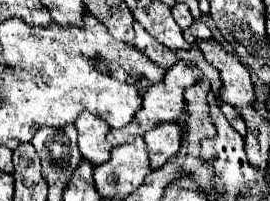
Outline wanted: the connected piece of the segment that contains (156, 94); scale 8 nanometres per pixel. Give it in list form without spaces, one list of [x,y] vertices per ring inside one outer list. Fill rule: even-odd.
[[[176,63],[174,67],[170,67],[170,69],[166,71],[166,75],[162,77],[160,83],[150,85],[146,91],[142,91],[142,101],[148,101],[148,103],[142,103],[142,109],[148,109],[148,111],[142,111],[142,109],[140,109],[138,115],[134,115],[134,119],[132,119],[126,127],[122,127],[122,129],[112,129],[112,131],[108,133],[108,143],[110,143],[112,147],[118,147],[118,145],[122,145],[122,143],[132,143],[138,135],[142,137],[146,131],[154,129],[154,127],[160,125],[162,121],[172,121],[172,123],[178,121],[178,117],[180,117],[182,111],[184,111],[184,89],[190,87],[192,83],[196,83],[198,77],[200,77],[200,71],[198,71],[198,67],[194,67],[194,65]]]

